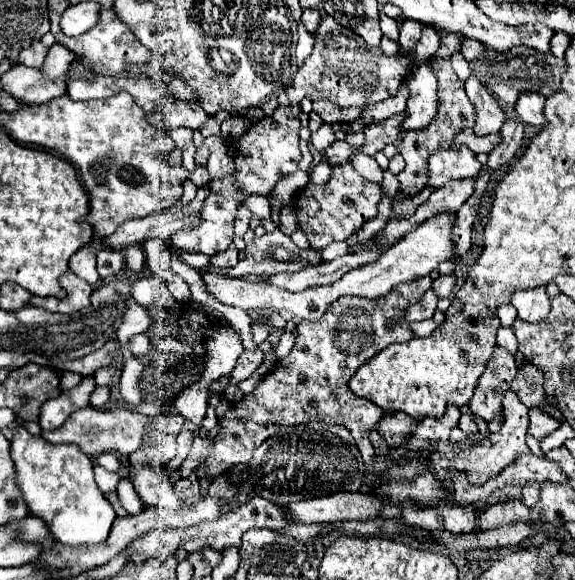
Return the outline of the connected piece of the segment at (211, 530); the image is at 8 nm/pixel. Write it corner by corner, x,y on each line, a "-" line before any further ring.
253,497
249,503
237,507
235,511
229,511
221,515
215,521
201,521
199,525
185,527
185,529
153,529
137,539
133,539
127,545
127,561
165,561
169,555
173,555
177,549
185,549
189,553
203,551
203,549
215,549
221,551
231,545
241,545
241,535
249,529
283,529
287,527
289,517
285,517
285,507
279,507
273,501
265,501
263,497

